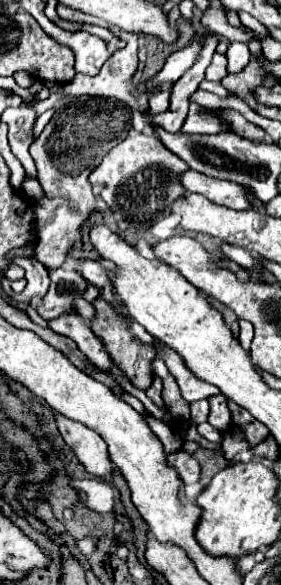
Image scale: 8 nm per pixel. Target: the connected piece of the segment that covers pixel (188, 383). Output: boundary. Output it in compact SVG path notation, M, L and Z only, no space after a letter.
M159 342L154 343L154 349L156 349L157 358L166 361L170 373L174 375L176 383L180 385L182 397L184 397L188 403L194 403L194 401L200 401L200 399L208 399L208 397L220 393L218 387L202 381L200 377L194 377L194 375L186 369L186 365L182 367L182 357L172 355L172 349L164 347L164 345Z

